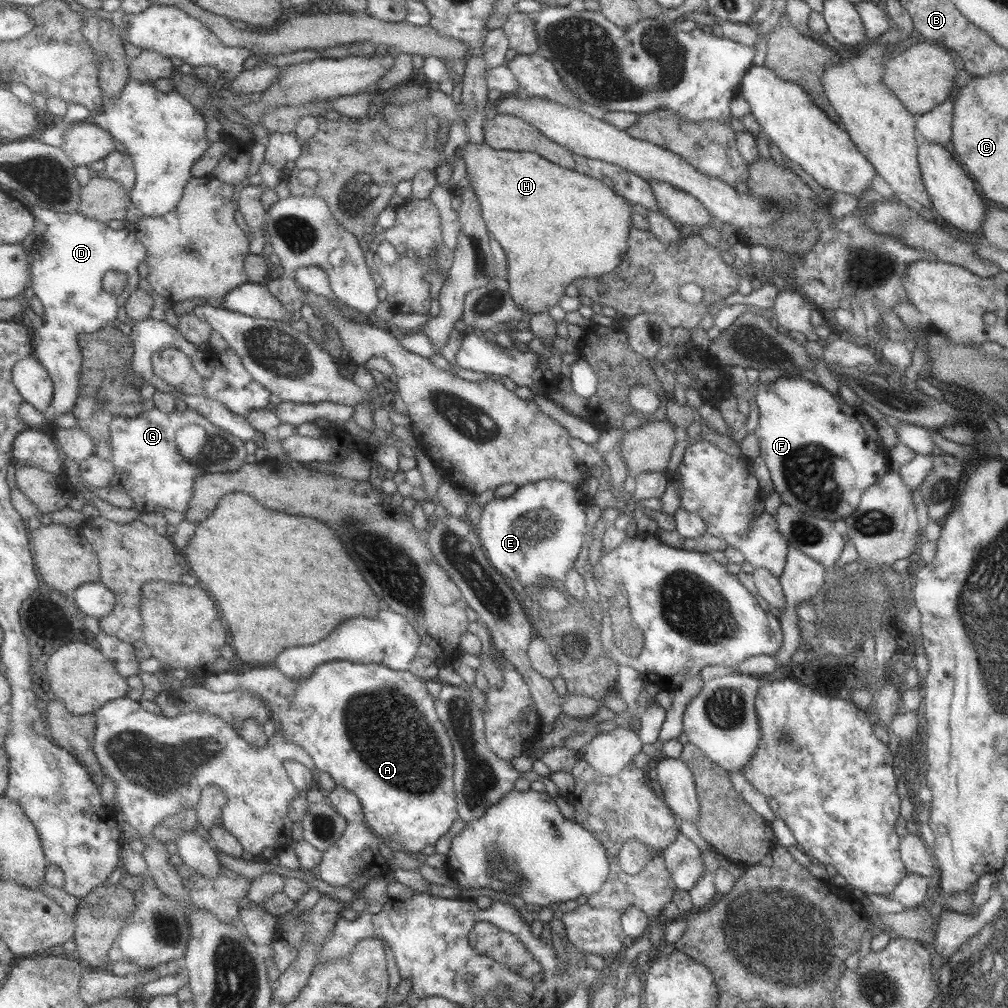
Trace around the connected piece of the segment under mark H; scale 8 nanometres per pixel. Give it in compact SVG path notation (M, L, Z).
M469 141L464 146L461 154L463 154L466 166L466 178L463 183L468 183L475 189L481 202L481 215L483 215L485 223L487 223L487 228L504 249L507 256L507 270L509 272L507 279L510 282L511 295L513 295L515 302L525 309L526 314L551 310L551 306L561 304L561 299L565 298L569 284L574 284L577 279L601 277L607 272L611 272L621 262L623 255L628 250L628 236L632 228L631 211L633 208L627 204L626 200L615 189L609 188L604 182L593 177L570 168L563 168L561 165L555 164L552 160L547 160L547 158L536 152L497 150L496 148L491 148L486 142L475 144L475 142Z

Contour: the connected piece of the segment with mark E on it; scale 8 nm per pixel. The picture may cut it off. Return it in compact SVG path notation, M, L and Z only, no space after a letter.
M543 479L534 483L529 483L519 486L518 489L510 497L500 497L489 501L486 505L482 506L482 516L480 523L477 525L478 534L486 550L487 556L491 559L493 566L503 573L506 578L516 579L524 587L541 588L541 586L551 583L555 580L567 580L567 573L573 569L579 554L581 554L581 545L583 544L583 535L585 535L585 506L589 503L585 494L581 492L580 486L569 483L564 480L551 480Z

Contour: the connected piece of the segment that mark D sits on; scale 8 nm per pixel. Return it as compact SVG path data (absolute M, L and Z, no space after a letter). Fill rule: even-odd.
M33 207L34 215L45 224L48 229L39 237L37 250L39 256L35 256L32 263L32 281L30 282L36 296L41 300L45 308L45 322L34 334L34 354L43 366L49 371L54 383L54 398L52 407L55 410L55 418L72 412L77 405L80 396L81 371L83 370L83 354L79 346L79 334L100 331L105 325L116 322L119 316L119 308L126 306L129 297L139 289L139 264L148 262L149 248L143 244L135 234L133 227L125 225L121 230L109 228L107 223L101 220L93 220L92 217L79 214L79 212L55 212L50 208ZM109 271L119 271L129 276L127 287L119 295L107 292L104 287L105 274Z

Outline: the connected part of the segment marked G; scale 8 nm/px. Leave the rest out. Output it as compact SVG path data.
M159 408L143 412L139 417L119 417L112 428L112 458L116 473L114 486L128 493L135 502L133 508L142 513L159 513L163 510L177 510L185 513L189 510L190 500L195 494L197 476L205 473L236 472L247 464L245 441L231 432L217 427L209 418L199 412L186 408L183 412L175 410L167 413Z

